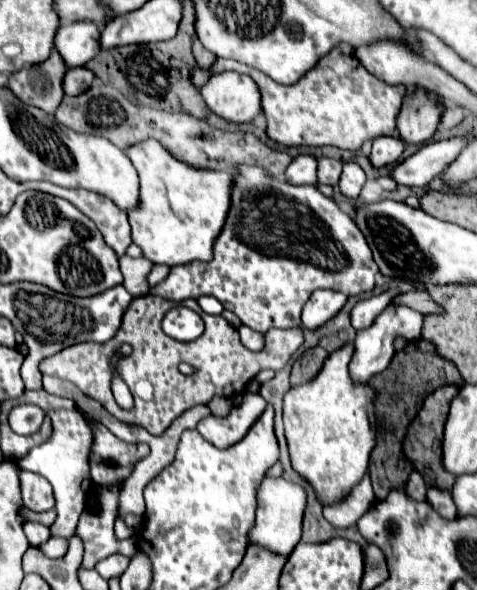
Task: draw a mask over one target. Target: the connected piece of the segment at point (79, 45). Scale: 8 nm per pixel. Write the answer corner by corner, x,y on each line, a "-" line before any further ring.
94,22
62,24
56,34
56,50
70,68
84,66
100,50
98,26

